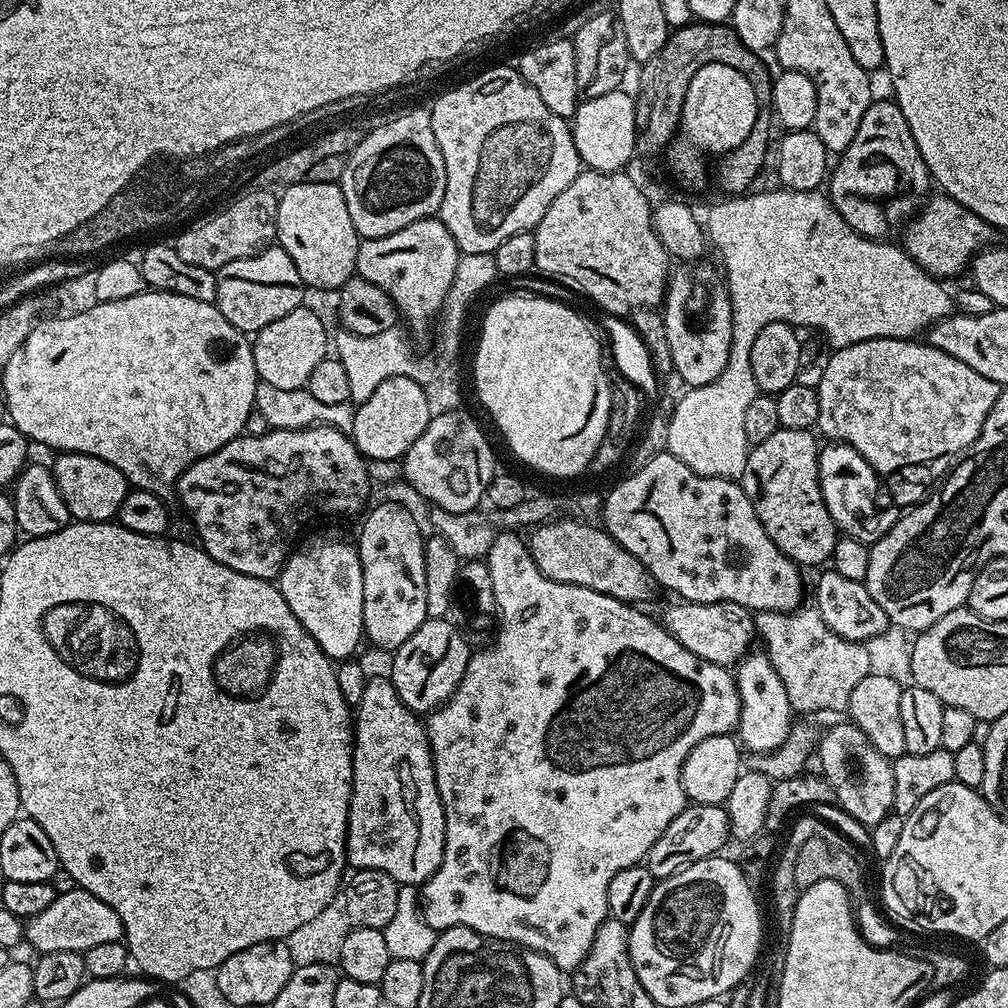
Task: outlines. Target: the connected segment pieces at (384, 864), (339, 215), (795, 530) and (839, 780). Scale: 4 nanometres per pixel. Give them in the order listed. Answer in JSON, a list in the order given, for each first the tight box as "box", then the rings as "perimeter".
[{"box":[344,675,446,886],"perimeter":[[[373,675],[368,681],[366,691],[362,694],[362,702],[354,708],[354,747],[352,749],[352,793],[350,794],[350,810],[348,811],[348,833],[344,850],[346,860],[353,869],[373,868],[378,871],[385,871],[394,878],[399,885],[415,884],[422,886],[438,870],[442,862],[442,854],[446,846],[446,818],[442,810],[442,798],[438,794],[436,775],[432,765],[432,747],[428,745],[428,734],[421,717],[410,709],[398,698],[398,690],[394,690],[391,679],[387,675]]]},{"box":[276,178,361,290],"perimeter":[[[310,178],[305,184],[290,184],[279,193],[276,202],[276,240],[290,254],[298,274],[309,289],[338,290],[356,271],[356,255],[361,237],[350,222],[346,198],[339,183]]]},{"box":[742,427,838,566],"perimeter":[[[780,427],[766,442],[755,445],[748,453],[746,470],[742,477],[742,487],[746,495],[754,497],[756,513],[774,546],[782,550],[792,561],[801,566],[820,564],[831,561],[832,551],[838,539],[836,523],[830,518],[830,510],[826,510],[826,502],[822,498],[820,485],[820,450],[816,444],[817,437],[809,430],[790,430]]]},{"box":[818,722,894,826],"perimeter":[[[843,722],[844,724],[836,724],[824,737],[818,740],[818,756],[820,752],[820,768],[824,779],[830,782],[830,786],[836,795],[835,803],[840,804],[840,808],[848,816],[853,816],[860,824],[871,826],[882,822],[882,818],[886,818],[892,812],[892,803],[894,802],[894,774],[889,757],[878,754],[878,750],[874,750],[874,742],[870,742],[870,738],[866,738],[866,734],[862,734],[862,730],[858,730],[858,726],[851,722]]]}]

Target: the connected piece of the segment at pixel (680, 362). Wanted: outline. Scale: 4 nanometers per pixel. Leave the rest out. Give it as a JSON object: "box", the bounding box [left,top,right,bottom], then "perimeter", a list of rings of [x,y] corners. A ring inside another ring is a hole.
{"box":[662,263,732,388],"perimeter":[[[677,263],[671,269],[662,301],[666,342],[670,342],[675,375],[680,375],[685,385],[694,388],[714,382],[714,378],[722,374],[732,337],[732,303],[725,277],[704,263]]]}

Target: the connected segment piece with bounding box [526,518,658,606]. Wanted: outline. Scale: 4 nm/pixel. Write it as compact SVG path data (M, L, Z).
M552 518L531 529L526 543L534 558L536 568L559 584L586 586L586 590L598 590L610 598L633 606L643 605L643 600L658 592L652 575L609 532L595 523L583 519Z

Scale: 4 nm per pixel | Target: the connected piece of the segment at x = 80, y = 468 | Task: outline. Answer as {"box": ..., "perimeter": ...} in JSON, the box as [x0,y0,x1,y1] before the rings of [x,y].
{"box":[51,451,130,524],"perimeter":[[[61,451],[56,461],[51,461],[52,477],[66,502],[66,510],[73,521],[85,520],[91,524],[103,524],[111,521],[119,513],[122,502],[128,497],[130,485],[128,479],[110,462],[94,458],[81,452]]]}

